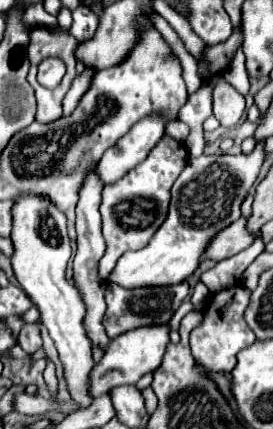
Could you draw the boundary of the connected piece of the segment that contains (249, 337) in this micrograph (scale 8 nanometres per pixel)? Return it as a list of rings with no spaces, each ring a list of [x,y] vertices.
[[[232,286],[212,296],[204,312],[204,322],[198,328],[194,328],[190,334],[192,354],[198,364],[206,366],[210,372],[234,370],[236,354],[248,348],[252,342],[256,342],[256,336],[252,334],[252,330],[248,330],[248,324],[244,322],[244,310],[248,308],[248,302],[250,302],[250,290],[244,286]]]

